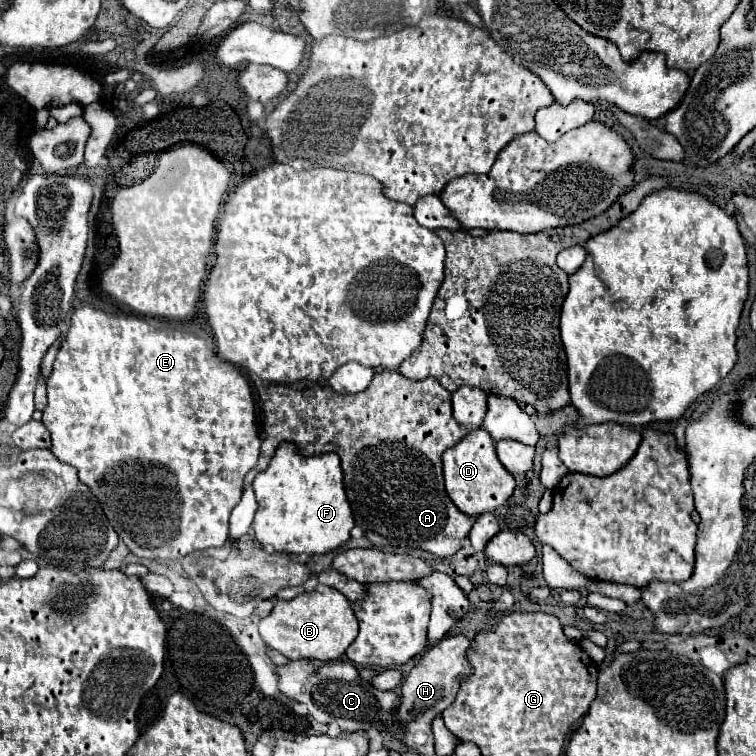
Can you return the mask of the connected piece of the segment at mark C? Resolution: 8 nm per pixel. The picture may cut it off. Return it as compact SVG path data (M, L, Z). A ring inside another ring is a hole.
M309 659L289 661L287 665L275 665L279 677L279 691L297 701L307 705L309 713L319 723L337 723L341 731L385 731L389 735L399 733L399 719L397 719L397 705L399 697L393 691L379 691L369 681L361 681L357 669L349 661L331 661L319 663Z

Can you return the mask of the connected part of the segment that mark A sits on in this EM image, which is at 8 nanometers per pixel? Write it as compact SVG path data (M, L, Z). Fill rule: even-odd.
M379 369L371 385L361 393L337 393L327 383L315 383L307 389L291 389L287 385L269 385L263 403L265 425L261 439L261 455L257 465L245 475L245 483L253 483L255 475L265 471L281 441L297 445L299 453L311 457L319 453L337 453L343 469L343 485L353 509L355 525L359 525L375 547L399 545L423 549L437 557L451 557L461 549L461 541L469 535L475 519L461 513L447 497L443 487L441 455L459 443L469 429L453 419L451 393L437 379L413 381L391 369Z

